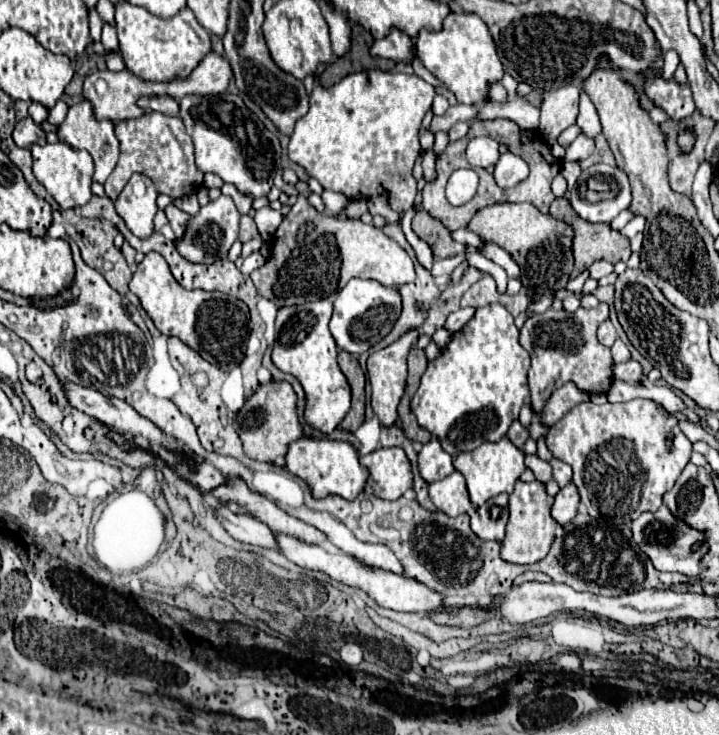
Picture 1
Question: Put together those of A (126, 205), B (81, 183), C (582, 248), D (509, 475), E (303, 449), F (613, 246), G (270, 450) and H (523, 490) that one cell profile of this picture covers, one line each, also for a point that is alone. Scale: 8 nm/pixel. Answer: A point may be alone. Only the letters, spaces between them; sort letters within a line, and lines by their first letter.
A
B
C F
D
E
G
H

